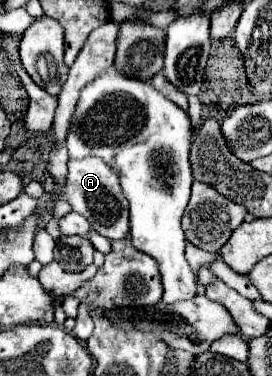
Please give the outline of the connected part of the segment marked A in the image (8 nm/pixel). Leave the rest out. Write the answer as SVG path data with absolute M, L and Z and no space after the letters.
M86 157L80 161L68 161L68 183L62 197L70 203L72 211L84 215L94 231L104 235L110 241L128 237L128 201L122 195L118 175L98 157Z

